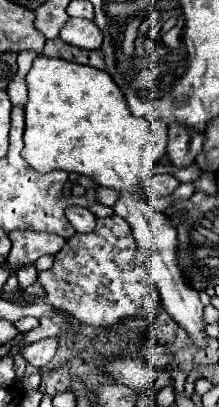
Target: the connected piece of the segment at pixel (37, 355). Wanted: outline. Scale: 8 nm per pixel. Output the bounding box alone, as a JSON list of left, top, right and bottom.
[20,337,58,367]

